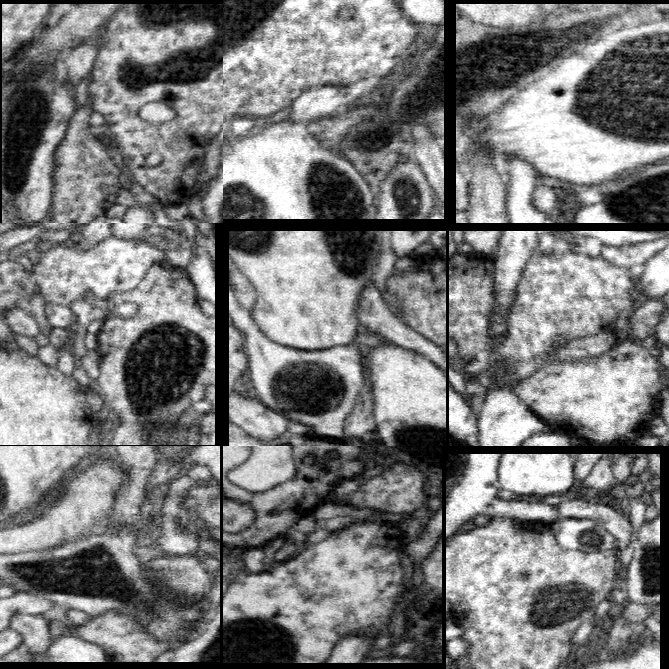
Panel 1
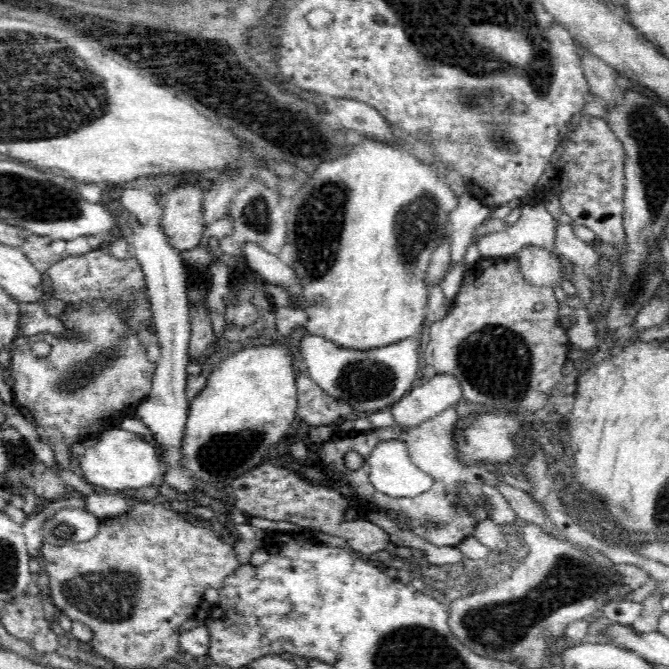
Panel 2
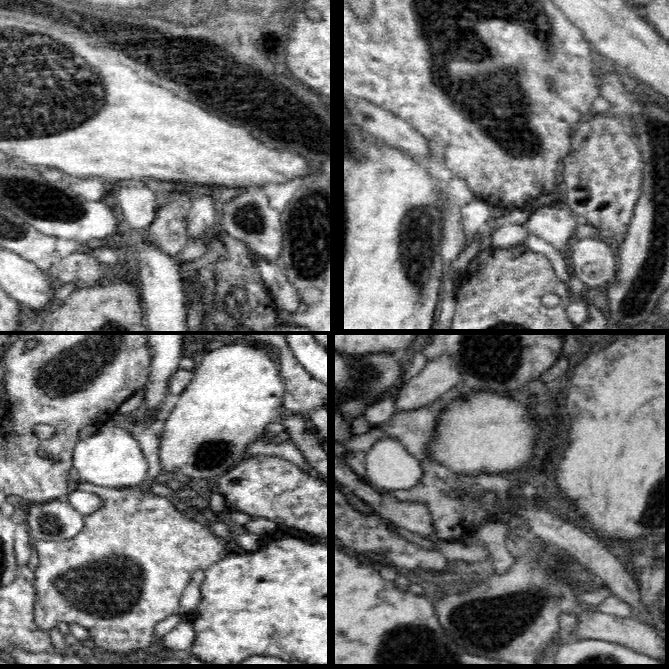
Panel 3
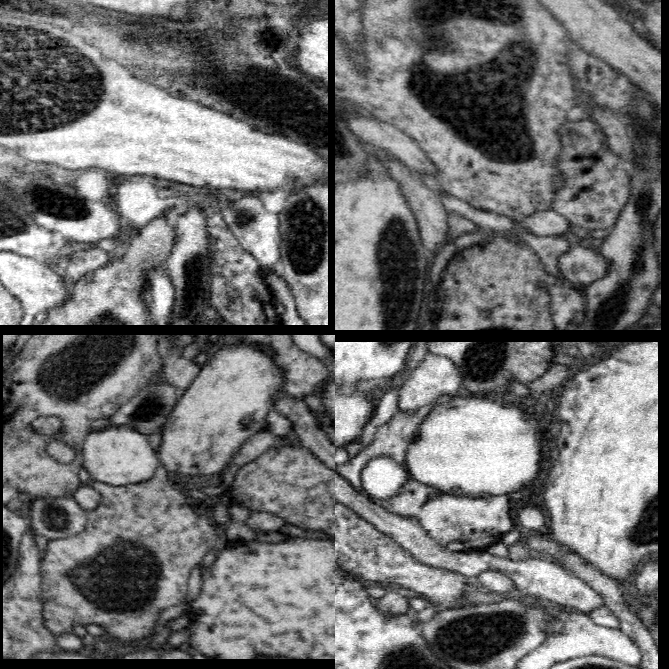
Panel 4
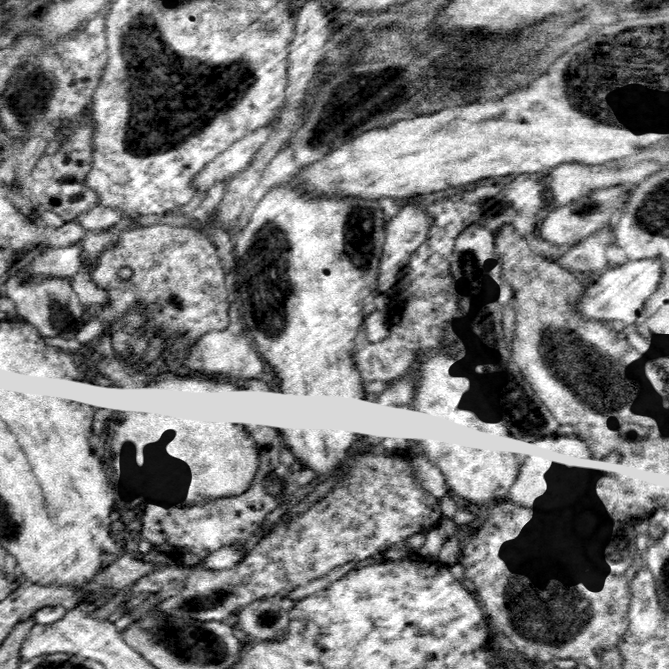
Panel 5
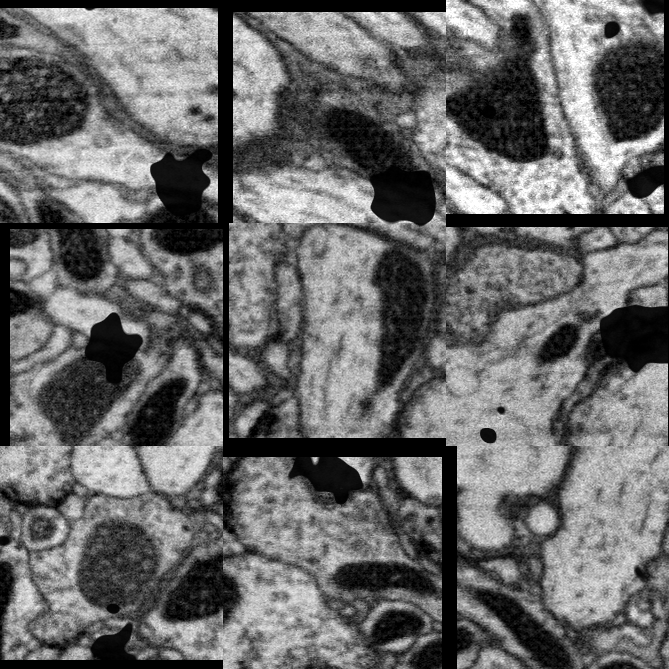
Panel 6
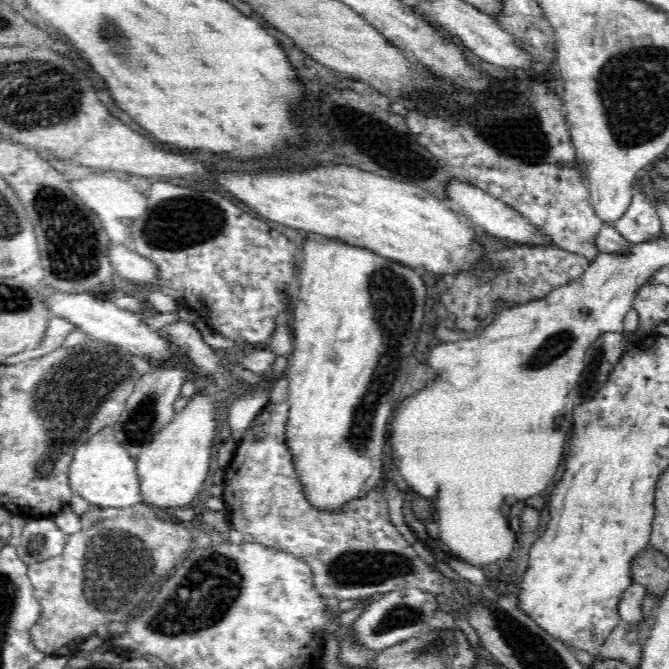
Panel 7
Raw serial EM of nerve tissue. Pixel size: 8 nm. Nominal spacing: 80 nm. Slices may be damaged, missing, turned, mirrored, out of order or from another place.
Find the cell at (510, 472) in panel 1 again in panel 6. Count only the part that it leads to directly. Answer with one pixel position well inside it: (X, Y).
(108, 464)

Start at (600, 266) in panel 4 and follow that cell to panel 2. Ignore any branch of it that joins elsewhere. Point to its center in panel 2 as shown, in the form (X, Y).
(585, 259)

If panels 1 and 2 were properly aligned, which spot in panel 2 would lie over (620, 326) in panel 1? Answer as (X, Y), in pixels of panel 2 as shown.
(50, 319)

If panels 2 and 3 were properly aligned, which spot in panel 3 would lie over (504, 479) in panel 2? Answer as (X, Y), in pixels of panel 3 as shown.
(500, 473)

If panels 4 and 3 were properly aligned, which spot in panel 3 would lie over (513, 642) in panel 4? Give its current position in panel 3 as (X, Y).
(521, 629)

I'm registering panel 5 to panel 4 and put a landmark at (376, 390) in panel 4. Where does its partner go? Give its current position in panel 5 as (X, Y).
(282, 367)

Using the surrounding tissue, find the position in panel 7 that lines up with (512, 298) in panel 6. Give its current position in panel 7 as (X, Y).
(514, 294)

